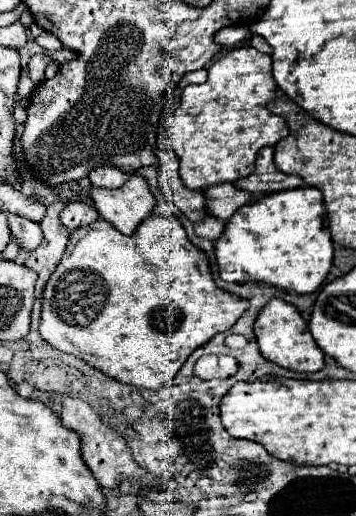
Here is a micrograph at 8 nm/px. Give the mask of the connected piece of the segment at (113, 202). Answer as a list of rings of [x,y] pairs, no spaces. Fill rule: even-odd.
[[[132,175],[118,189],[102,189],[92,185],[90,197],[98,215],[112,223],[122,235],[132,235],[134,229],[152,213],[156,203],[146,179],[140,175]]]

